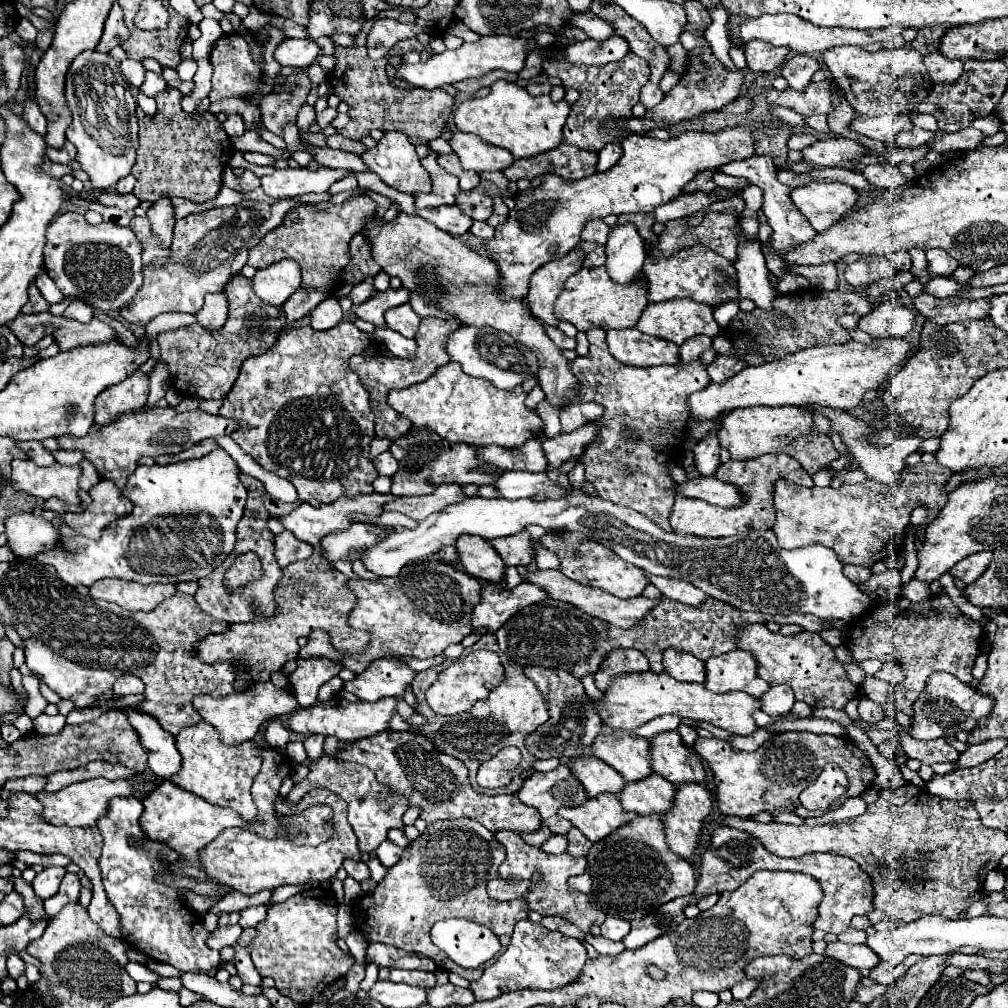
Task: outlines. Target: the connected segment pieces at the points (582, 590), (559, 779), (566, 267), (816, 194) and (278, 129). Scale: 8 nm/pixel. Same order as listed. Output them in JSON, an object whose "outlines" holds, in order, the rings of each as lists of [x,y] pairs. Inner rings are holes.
{"outlines":[[[[535,571],[535,573],[527,573],[527,581],[535,583],[535,585],[541,585],[553,599],[567,601],[567,603],[579,607],[583,613],[589,613],[591,617],[599,617],[603,621],[609,621],[611,625],[617,625],[617,627],[633,627],[633,625],[637,625],[637,621],[641,621],[645,617],[645,613],[649,613],[649,609],[653,609],[653,607],[657,607],[661,603],[661,599],[649,599],[649,597],[643,597],[643,595],[623,601],[623,599],[613,597],[613,595],[601,591],[601,589],[581,585],[581,583],[565,577],[561,571]]],[[[559,765],[547,773],[533,773],[517,797],[525,805],[535,807],[541,813],[543,823],[547,823],[553,833],[567,833],[573,825],[561,819],[557,811],[561,807],[577,807],[585,803],[589,797],[579,795],[579,789],[581,783],[571,773],[569,765]]],[[[573,249],[567,257],[549,261],[549,265],[545,265],[533,273],[531,283],[529,283],[527,305],[539,321],[553,325],[553,327],[559,325],[559,321],[553,313],[553,305],[555,305],[561,289],[565,287],[567,277],[581,269],[583,257],[585,257],[585,253],[581,253],[579,249]]],[[[809,183],[791,191],[791,201],[817,233],[843,219],[857,203],[857,191],[845,183]]],[[[307,75],[289,77],[289,85],[289,91],[269,93],[259,101],[265,127],[279,137],[283,135],[283,127],[287,123],[295,123],[295,115],[311,91],[311,81]]]]}

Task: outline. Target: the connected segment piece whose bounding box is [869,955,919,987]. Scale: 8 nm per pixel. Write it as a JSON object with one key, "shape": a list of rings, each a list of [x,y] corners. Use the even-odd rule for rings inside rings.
{"shape":[[[913,955],[913,957],[905,959],[903,963],[895,965],[895,967],[889,967],[885,961],[881,961],[875,969],[871,969],[869,977],[871,977],[875,983],[883,983],[885,987],[891,987],[891,985],[901,977],[901,975],[905,975],[905,973],[907,973],[907,969],[909,969],[917,959],[919,959],[919,957],[917,957],[917,955]]]}

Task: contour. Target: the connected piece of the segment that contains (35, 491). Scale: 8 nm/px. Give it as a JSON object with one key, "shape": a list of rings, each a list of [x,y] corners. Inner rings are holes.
{"shape":[[[15,459],[13,467],[13,489],[25,491],[39,499],[59,497],[69,503],[79,505],[79,477],[81,467],[65,467],[65,465],[51,465],[51,467],[37,467],[31,459]]]}

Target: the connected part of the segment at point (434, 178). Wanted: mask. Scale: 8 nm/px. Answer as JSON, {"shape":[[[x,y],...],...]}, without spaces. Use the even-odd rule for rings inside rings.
{"shape":[[[435,153],[421,159],[421,163],[425,165],[425,169],[430,174],[432,191],[430,193],[415,193],[415,207],[417,209],[427,209],[427,207],[433,209],[433,207],[455,203],[455,195],[459,191],[459,179],[449,175],[435,159],[437,159]]]}

